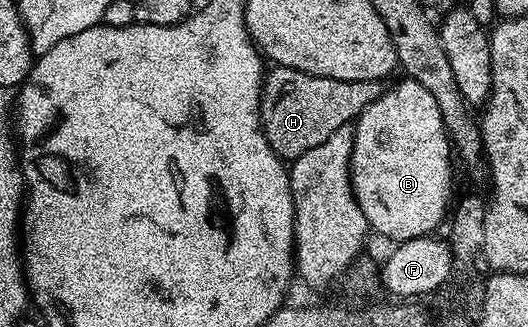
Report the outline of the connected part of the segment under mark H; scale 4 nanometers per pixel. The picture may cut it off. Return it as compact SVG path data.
M275 65L266 70L263 93L259 96L259 124L273 151L284 162L296 161L305 151L321 147L333 131L351 125L377 99L385 88L383 81L346 81L325 79L325 75L309 75L293 67Z

